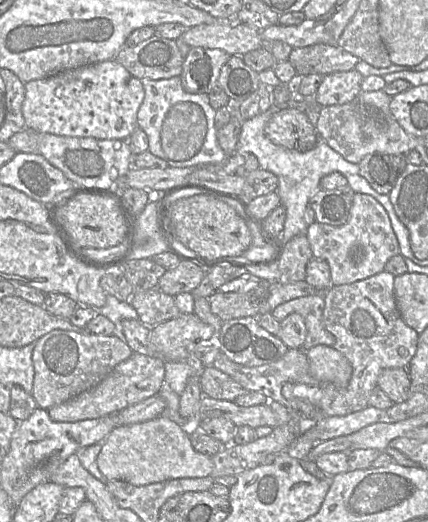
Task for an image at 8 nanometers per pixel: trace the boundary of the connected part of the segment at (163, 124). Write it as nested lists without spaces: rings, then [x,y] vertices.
[[[181,77],[169,79],[140,79],[145,96],[137,113],[138,127],[148,137],[148,151],[163,159],[170,167],[191,167],[221,164],[226,159],[226,153],[218,143],[215,126],[216,110],[209,103],[208,94],[191,94],[183,89]]]

